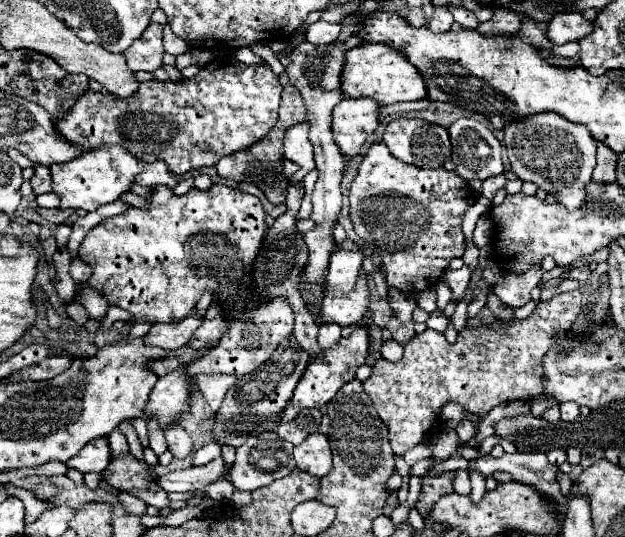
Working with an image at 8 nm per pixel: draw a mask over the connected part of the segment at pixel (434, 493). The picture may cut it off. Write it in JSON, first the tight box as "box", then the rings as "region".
{"box":[415,471,455,519],"region":[[[447,471],[441,475],[427,475],[421,479],[421,493],[415,503],[415,509],[423,519],[429,517],[437,499],[441,499],[445,493],[453,493],[453,477],[455,473]]]}

